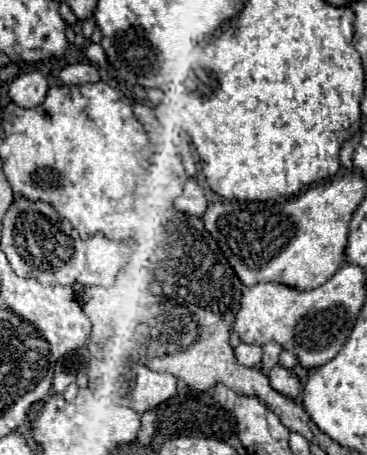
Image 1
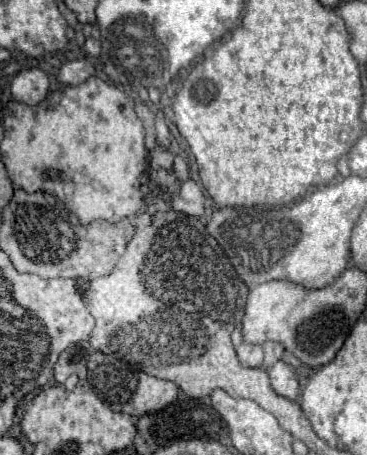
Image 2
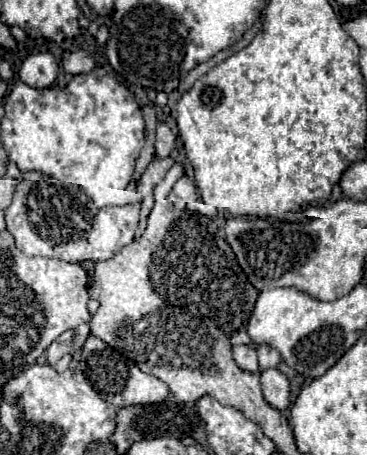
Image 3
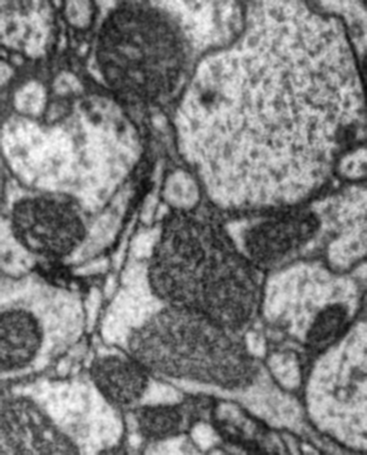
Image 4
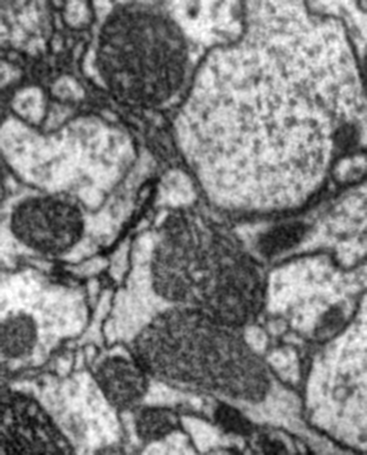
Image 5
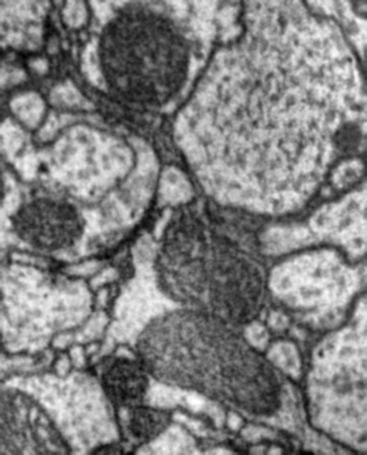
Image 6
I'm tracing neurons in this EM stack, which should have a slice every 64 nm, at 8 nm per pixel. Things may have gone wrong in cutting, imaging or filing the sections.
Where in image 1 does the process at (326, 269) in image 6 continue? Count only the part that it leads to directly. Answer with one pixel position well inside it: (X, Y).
(314, 324)

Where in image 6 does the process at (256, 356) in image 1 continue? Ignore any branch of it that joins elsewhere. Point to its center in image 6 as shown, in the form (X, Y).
(257, 335)

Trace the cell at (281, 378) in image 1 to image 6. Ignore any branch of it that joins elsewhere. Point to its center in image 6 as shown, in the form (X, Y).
(284, 354)

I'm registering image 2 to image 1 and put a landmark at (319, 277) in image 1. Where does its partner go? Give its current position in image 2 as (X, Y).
(318, 283)

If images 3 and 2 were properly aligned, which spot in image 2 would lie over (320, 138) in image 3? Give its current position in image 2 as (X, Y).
(318, 120)

